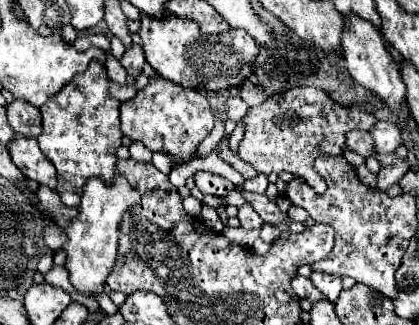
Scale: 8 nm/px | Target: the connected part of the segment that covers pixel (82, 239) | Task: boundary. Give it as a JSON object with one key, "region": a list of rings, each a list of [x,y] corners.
{"region":[[[120,174],[114,176],[112,184],[107,184],[98,177],[90,178],[84,184],[80,214],[70,222],[70,228],[64,230],[68,240],[66,244],[62,244],[62,250],[66,252],[64,268],[70,274],[72,286],[80,294],[96,300],[96,296],[104,292],[106,278],[112,272],[116,262],[118,226],[122,222],[122,212],[136,202],[138,202],[138,192]]]}

